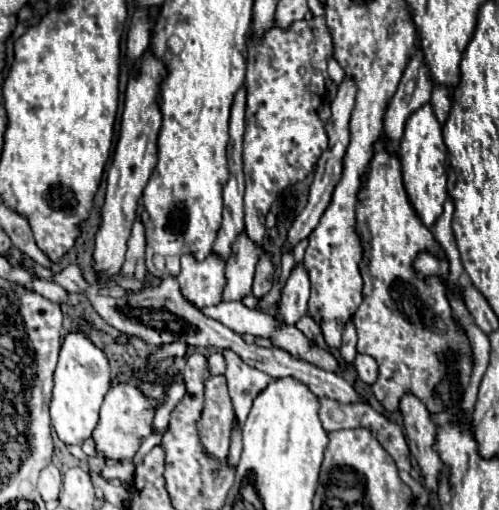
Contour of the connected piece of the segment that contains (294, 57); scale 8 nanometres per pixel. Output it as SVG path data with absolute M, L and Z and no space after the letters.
M323 17L301 19L293 23L289 29L271 27L265 31L265 39L261 43L249 43L249 33L245 37L245 59L247 59L247 111L245 111L245 141L243 141L243 171L245 171L245 229L249 237L263 245L265 237L265 215L285 187L303 181L313 167L317 165L319 155L327 147L325 125L317 115L317 107L325 95L325 77L327 75L327 59L333 53L333 43L329 29Z

